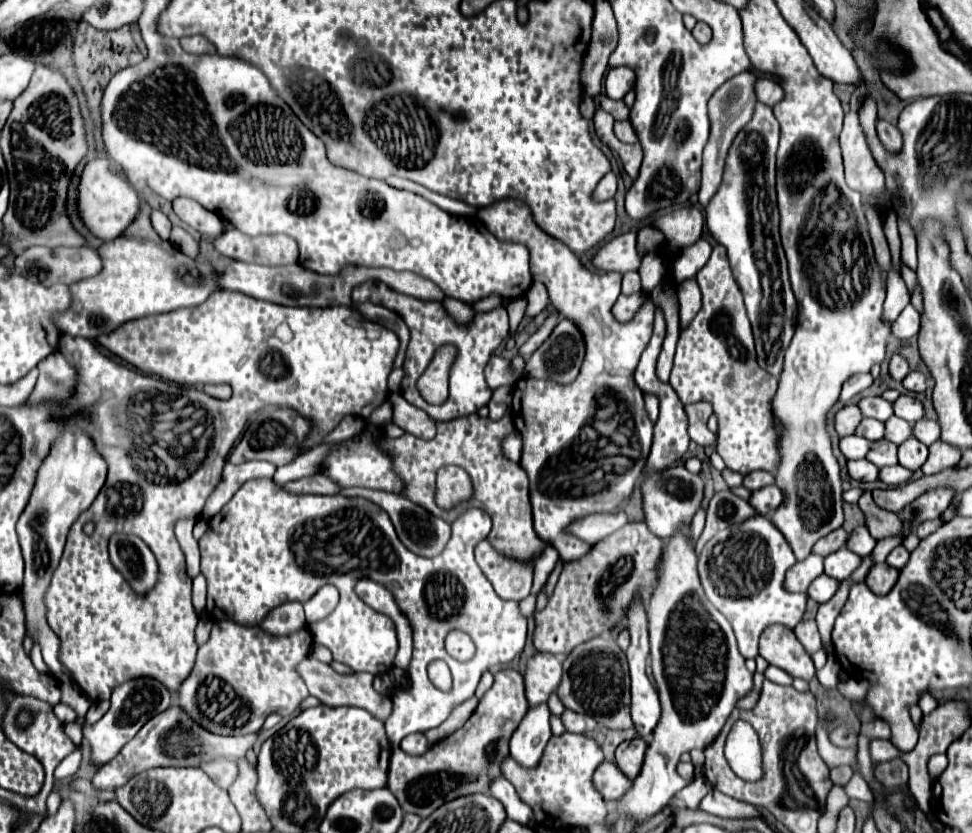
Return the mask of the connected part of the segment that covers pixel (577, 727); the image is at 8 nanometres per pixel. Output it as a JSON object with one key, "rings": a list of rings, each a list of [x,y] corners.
{"rings":[[[565,709],[561,719],[563,719],[563,725],[569,733],[585,733],[585,731],[591,733],[597,729],[597,721],[585,713],[575,713],[575,711]]]}

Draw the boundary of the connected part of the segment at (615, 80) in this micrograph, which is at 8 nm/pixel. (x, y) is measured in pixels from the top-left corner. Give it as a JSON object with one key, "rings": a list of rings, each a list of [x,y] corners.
{"rings":[[[611,67],[605,76],[604,89],[609,99],[623,99],[633,85],[635,73],[629,67]]]}

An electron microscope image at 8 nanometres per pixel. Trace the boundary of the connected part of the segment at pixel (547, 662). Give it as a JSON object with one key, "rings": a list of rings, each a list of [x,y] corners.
{"rings":[[[537,653],[529,659],[523,677],[525,677],[525,695],[529,707],[535,707],[547,703],[549,697],[555,693],[555,689],[561,683],[563,669],[555,655]]]}

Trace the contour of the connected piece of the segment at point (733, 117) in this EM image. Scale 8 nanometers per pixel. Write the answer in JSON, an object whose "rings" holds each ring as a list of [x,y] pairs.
{"rings":[[[745,71],[739,73],[739,77],[729,79],[727,83],[723,83],[711,97],[709,101],[709,117],[711,117],[711,137],[709,143],[703,151],[703,179],[701,179],[701,189],[699,189],[699,203],[703,207],[707,207],[707,203],[711,201],[711,197],[717,193],[721,179],[723,179],[723,169],[725,169],[725,159],[729,153],[729,147],[735,139],[735,135],[751,121],[753,113],[755,113],[755,105],[757,105],[757,95],[755,95],[755,83],[757,83],[759,75]]]}

